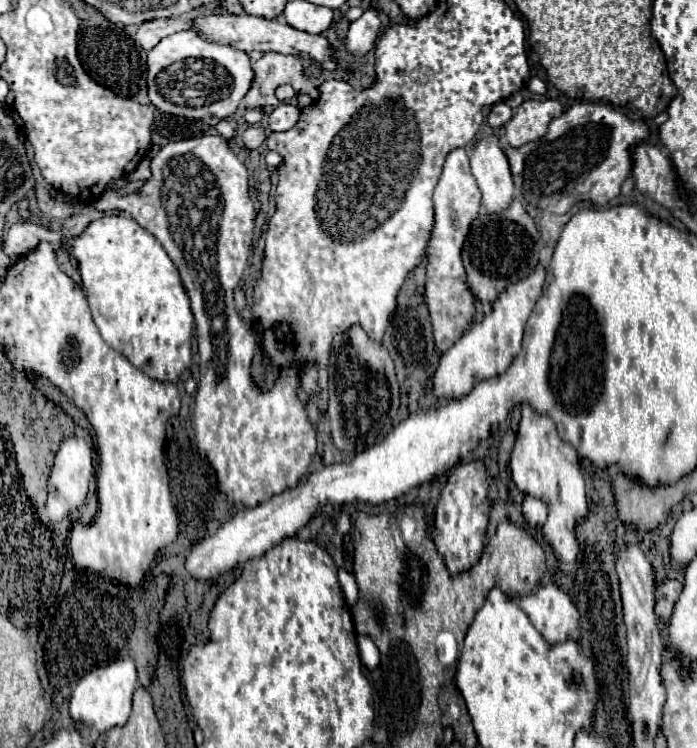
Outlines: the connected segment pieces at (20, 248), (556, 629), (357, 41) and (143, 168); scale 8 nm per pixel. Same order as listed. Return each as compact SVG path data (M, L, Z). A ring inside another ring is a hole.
M17 222L5 234L3 252L9 258L19 260L19 258L27 256L29 252L33 252L39 242L45 240L51 244L59 244L59 238L61 238L59 232L51 232L35 222Z
M555 584L539 586L533 596L521 596L519 608L549 644L579 638L579 612L573 600Z
M367 8L363 12L363 16L359 20L355 20L355 22L351 22L351 26L349 26L347 40L345 40L347 50L351 54L355 54L355 56L367 54L375 44L379 28L381 28L379 12L375 8Z
M149 156L143 158L143 160L137 164L137 168L127 176L127 180L129 180L129 182L149 180L149 178L151 178L151 168L149 168L149 164L151 164L151 158L149 158Z

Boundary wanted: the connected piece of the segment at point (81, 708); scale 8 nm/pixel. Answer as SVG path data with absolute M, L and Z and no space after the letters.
M117 658L109 663L96 666L75 686L69 700L69 716L75 724L105 732L113 726L123 726L131 714L131 696L137 686L135 662L131 658Z

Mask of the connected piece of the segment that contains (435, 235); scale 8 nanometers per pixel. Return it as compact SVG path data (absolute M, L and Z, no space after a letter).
M457 148L447 156L443 174L435 188L433 202L435 202L435 224L427 242L425 304L431 312L431 326L435 332L435 352L443 354L461 338L467 324L475 316L475 296L467 288L467 272L463 268L461 250L471 222L479 216L481 192L471 174L469 158L463 148Z

